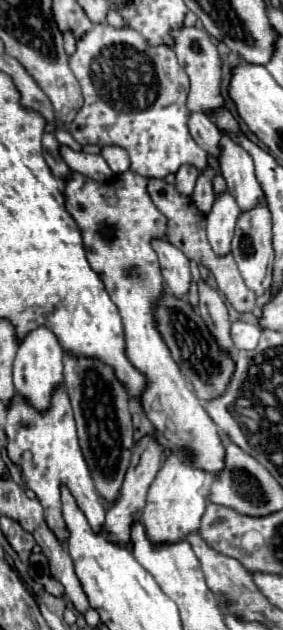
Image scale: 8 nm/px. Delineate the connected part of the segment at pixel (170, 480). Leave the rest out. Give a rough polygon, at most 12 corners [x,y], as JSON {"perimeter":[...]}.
{"perimeter":[[170,454],[148,490],[142,524],[152,544],[198,530],[206,474]]}

